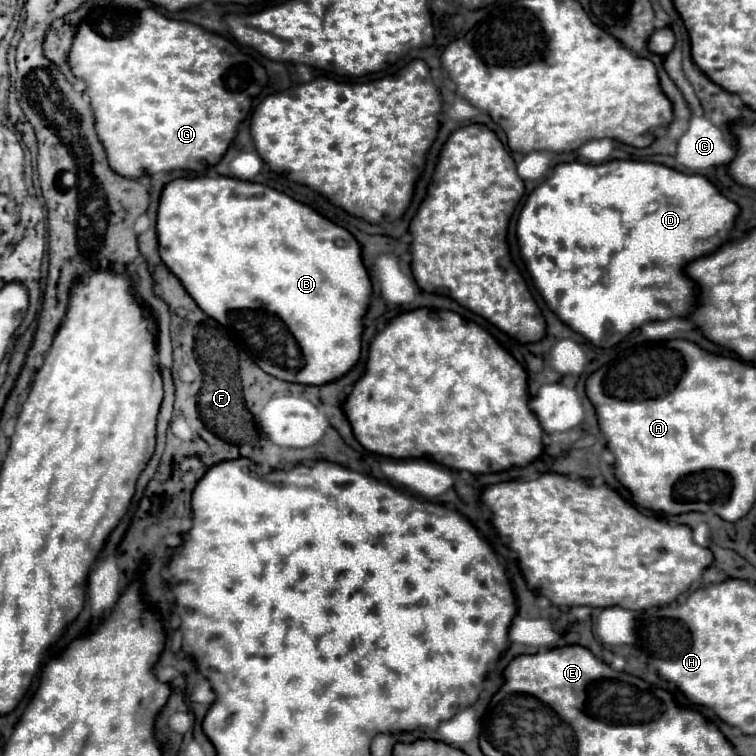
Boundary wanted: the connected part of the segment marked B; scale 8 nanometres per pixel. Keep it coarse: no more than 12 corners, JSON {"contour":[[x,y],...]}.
{"contour":[[165,185],[163,263],[269,375],[357,365],[347,229],[267,185]]}

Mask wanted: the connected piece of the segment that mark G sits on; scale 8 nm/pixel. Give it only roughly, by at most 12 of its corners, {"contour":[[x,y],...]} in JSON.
{"contour":[[95,9],[69,63],[127,179],[217,165],[269,83],[227,37]]}

